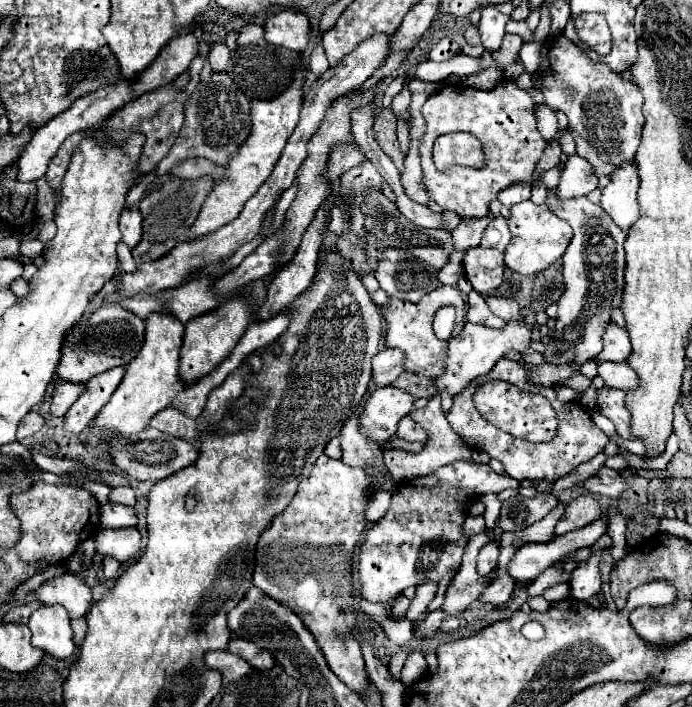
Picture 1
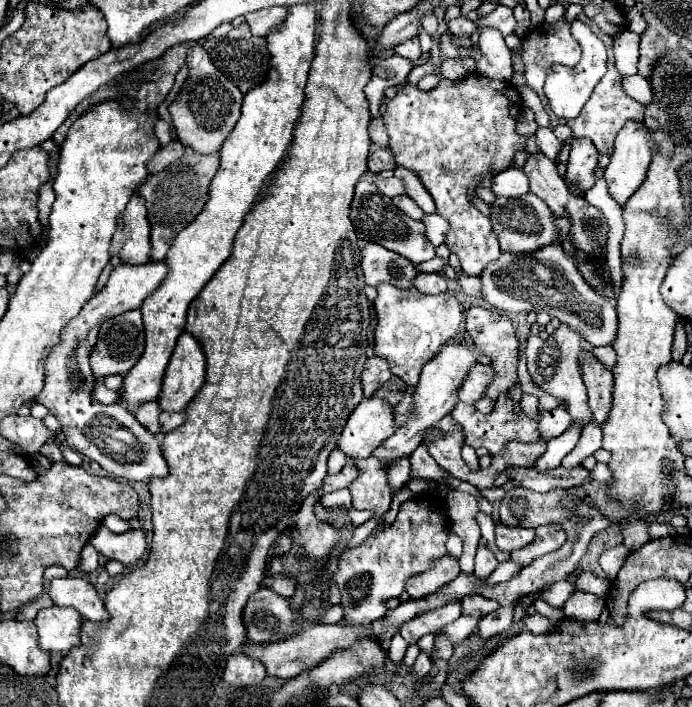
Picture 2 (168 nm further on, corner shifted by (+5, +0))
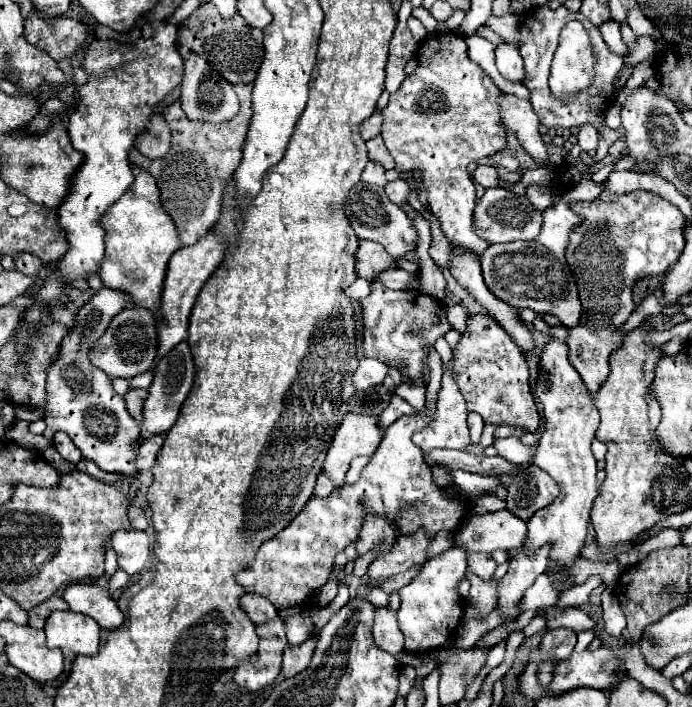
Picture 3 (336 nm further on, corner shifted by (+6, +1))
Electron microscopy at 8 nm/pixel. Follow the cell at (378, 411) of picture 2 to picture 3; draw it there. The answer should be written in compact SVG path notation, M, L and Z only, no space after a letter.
M347 413L333 443L327 451L323 471L333 479L335 487L343 485L343 477L355 457L371 457L383 439L383 427L375 417Z

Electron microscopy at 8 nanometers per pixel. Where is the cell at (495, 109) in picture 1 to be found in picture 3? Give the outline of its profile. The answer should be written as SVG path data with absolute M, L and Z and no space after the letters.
M433 33L429 39L421 43L419 49L419 65L411 77L403 81L403 85L389 97L387 107L383 109L383 131L381 137L391 157L395 159L397 171L419 169L425 175L425 185L429 191L429 211L441 223L443 235L457 249L467 253L481 253L489 247L485 239L475 235L473 231L473 209L475 209L475 185L467 173L467 165L471 161L479 161L489 157L501 149L505 149L505 127L499 115L499 99L501 91L491 81L491 77L473 61L469 61L465 53L465 37L455 33Z

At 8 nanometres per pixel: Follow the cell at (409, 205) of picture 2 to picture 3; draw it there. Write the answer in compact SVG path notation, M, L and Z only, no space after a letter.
M397 179L397 181L391 181L387 187L385 187L385 193L391 201L403 205L407 203L407 197L409 197L409 185L403 181L403 179Z

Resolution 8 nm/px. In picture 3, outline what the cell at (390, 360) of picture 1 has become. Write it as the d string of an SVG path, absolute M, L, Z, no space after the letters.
M361 359L359 367L353 375L353 385L357 391L365 391L369 387L379 385L387 375L387 365L377 361L377 359Z

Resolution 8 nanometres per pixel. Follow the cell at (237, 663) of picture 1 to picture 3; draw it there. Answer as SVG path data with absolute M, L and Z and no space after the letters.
M279 617L256 627L256 631L259 638L257 655L239 663L233 671L233 681L249 691L263 689L279 677L281 653L287 645L283 619Z

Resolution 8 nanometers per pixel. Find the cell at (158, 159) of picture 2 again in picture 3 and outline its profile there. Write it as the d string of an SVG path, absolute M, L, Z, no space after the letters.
M161 115L151 117L147 131L143 135L139 135L139 141L137 141L137 151L141 155L157 159L157 157L163 157L163 153L169 151L171 133L169 133L169 127L165 123L167 121Z

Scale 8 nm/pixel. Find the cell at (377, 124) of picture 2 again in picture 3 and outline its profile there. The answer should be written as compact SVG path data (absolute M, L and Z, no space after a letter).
M377 109L367 121L361 123L361 137L367 141L367 139L373 139L381 133L381 125L383 125L383 117L381 117L381 111Z

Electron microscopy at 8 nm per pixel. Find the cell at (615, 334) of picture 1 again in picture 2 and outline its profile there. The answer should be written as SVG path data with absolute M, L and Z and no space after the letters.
M554 216L558 236L544 248L538 248L530 254L500 254L498 260L490 262L480 274L482 298L506 314L518 312L548 312L552 318L558 318L562 324L578 332L592 346L606 346L616 340L618 316L616 302L606 300L596 290L592 290L586 280L578 274L574 260L564 252L562 242L568 238L572 220L568 216Z

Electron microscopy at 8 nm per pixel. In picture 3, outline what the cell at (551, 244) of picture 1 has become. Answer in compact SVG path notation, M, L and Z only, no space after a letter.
M487 189L485 195L477 201L475 207L475 233L481 235L487 243L507 243L507 241L531 241L539 235L543 223L543 213L533 207L533 203L521 195L503 195L503 189Z

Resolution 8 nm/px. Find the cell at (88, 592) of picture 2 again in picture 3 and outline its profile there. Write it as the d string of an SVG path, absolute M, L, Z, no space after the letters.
M71 583L63 591L63 599L67 601L71 611L93 617L99 627L115 629L123 623L123 613L119 611L115 599L109 595L107 589L99 585Z

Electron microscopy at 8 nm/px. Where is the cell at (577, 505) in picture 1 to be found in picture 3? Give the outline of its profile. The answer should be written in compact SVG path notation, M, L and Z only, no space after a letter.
M539 547L539 551L523 551L517 549L513 559L509 561L509 571L499 583L499 607L503 607L509 621L517 617L515 605L525 593L527 587L533 585L537 575L547 569L547 547Z

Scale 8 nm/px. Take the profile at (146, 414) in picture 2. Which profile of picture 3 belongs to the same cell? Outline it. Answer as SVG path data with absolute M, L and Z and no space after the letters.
M131 389L127 395L125 395L125 401L127 401L127 409L129 413L133 415L133 419L141 425L143 423L143 403L147 399L147 391L145 389Z

